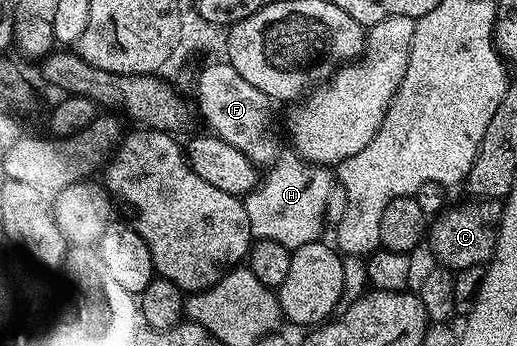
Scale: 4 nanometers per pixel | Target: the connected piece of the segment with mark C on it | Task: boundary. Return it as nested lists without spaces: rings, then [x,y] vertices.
[[[486,198],[469,202],[473,203],[461,203],[458,207],[446,206],[445,210],[432,220],[427,231],[427,243],[428,246],[433,246],[433,251],[437,254],[436,262],[454,272],[488,264],[497,244],[497,228],[501,226],[500,202]]]

